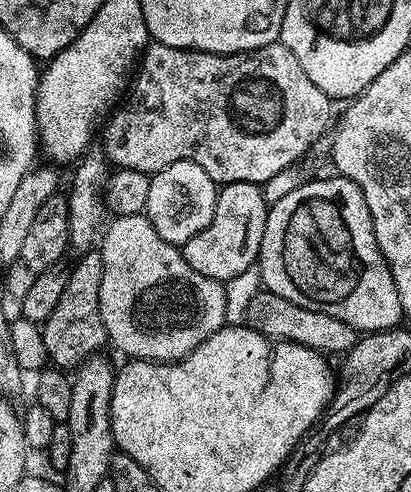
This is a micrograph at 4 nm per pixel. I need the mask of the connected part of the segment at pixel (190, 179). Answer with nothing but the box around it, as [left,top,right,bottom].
[144,162,217,246]

